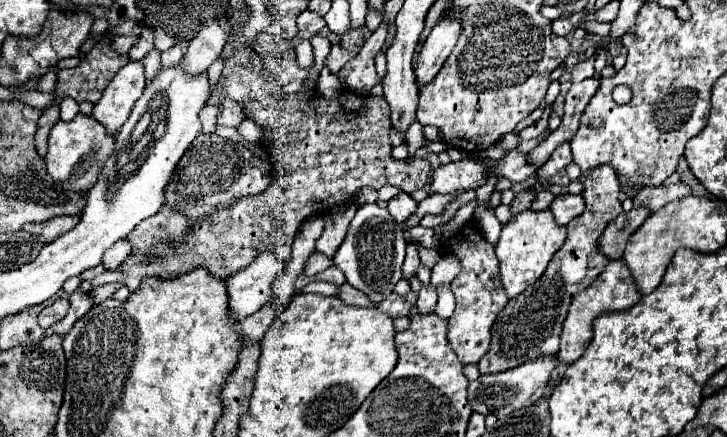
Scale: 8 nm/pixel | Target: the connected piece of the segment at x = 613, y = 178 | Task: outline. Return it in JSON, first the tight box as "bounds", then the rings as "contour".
{"bounds":[479,165,623,373],"contour":[[[601,165],[591,169],[589,173],[581,173],[579,177],[583,185],[581,197],[585,199],[583,215],[575,217],[567,225],[567,239],[561,249],[549,261],[549,267],[541,275],[541,279],[527,287],[523,293],[513,297],[507,307],[499,313],[493,329],[491,329],[491,347],[479,361],[481,373],[499,373],[513,367],[519,367],[531,359],[539,359],[545,355],[555,355],[559,349],[561,325],[567,317],[569,305],[577,293],[587,289],[595,277],[609,265],[609,257],[601,251],[601,235],[611,219],[623,213],[619,201],[619,181],[615,171],[609,165]]]}

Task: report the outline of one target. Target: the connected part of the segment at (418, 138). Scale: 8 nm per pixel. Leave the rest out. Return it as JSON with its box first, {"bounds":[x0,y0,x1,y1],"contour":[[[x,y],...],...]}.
{"bounds":[405,121,425,158],"contour":[[[413,121],[413,123],[409,125],[409,129],[407,129],[405,137],[407,137],[407,145],[409,149],[408,158],[411,158],[413,155],[415,155],[415,151],[417,151],[417,149],[419,149],[419,147],[425,143],[421,123],[419,123],[419,121]]]}

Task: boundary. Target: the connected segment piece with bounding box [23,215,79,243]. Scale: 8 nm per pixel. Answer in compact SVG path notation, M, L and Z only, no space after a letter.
M55 217L47 223L27 223L23 229L29 231L31 235L41 235L43 243L51 243L57 237L61 237L63 233L67 233L69 229L73 229L77 225L79 217Z

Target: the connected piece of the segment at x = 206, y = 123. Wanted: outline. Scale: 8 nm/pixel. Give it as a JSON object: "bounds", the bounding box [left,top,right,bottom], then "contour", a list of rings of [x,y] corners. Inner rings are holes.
{"bounds":[201,107,219,133],"contour":[[[205,107],[201,111],[201,125],[203,125],[203,133],[213,133],[215,125],[217,125],[217,115],[219,115],[219,107]]]}

